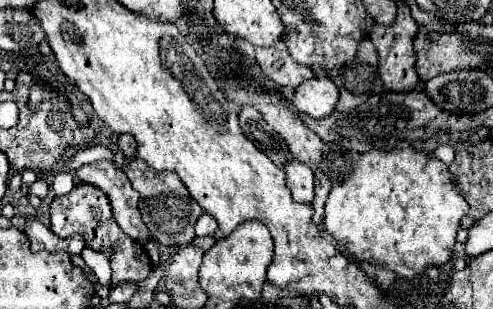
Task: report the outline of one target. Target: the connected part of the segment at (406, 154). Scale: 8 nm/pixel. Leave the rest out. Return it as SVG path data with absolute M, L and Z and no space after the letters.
M399 144L393 150L371 150L361 154L355 172L343 184L331 188L325 202L325 232L339 246L341 252L367 264L381 264L395 272L399 278L415 278L425 274L431 266L443 266L449 262L455 246L455 236L461 226L461 216L469 212L469 204L453 184L453 176L447 164L429 158L425 152L411 148L411 144Z

